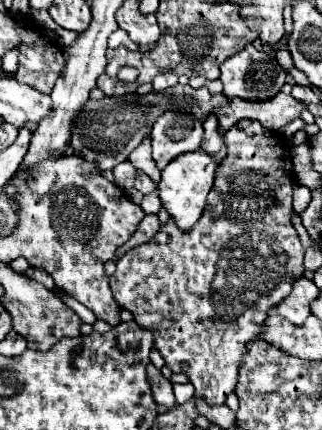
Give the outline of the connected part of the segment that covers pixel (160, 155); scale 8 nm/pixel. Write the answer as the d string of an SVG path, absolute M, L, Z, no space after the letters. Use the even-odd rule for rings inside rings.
M167 109L155 121L151 137L153 137L153 159L157 167L163 169L177 155L201 147L203 119L185 111Z

